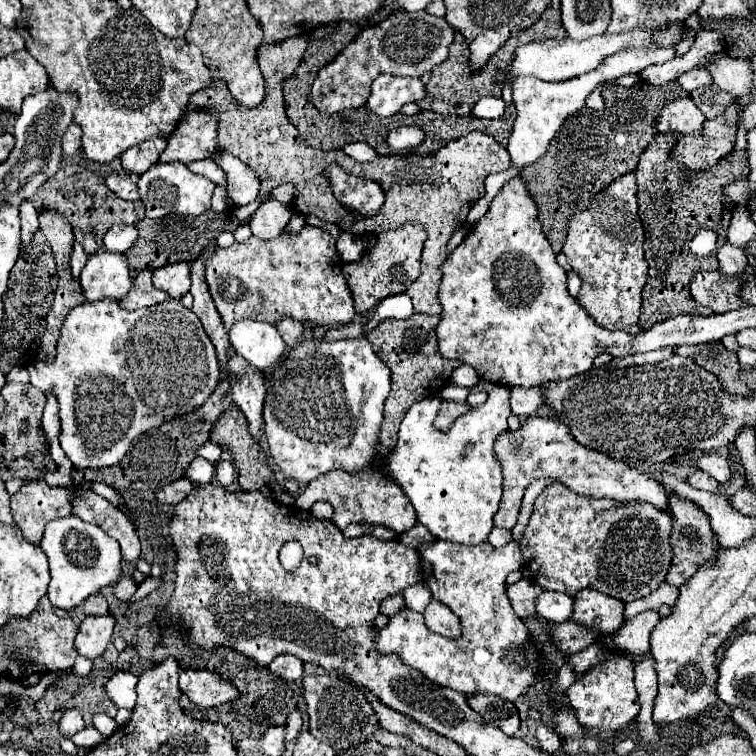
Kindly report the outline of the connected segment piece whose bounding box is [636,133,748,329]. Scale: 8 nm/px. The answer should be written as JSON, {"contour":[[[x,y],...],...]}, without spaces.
{"contour":[[[658,133],[646,151],[640,155],[636,179],[638,179],[638,207],[640,219],[646,231],[644,251],[650,263],[648,281],[642,291],[642,313],[640,327],[650,329],[650,325],[664,321],[674,315],[710,315],[712,311],[700,307],[690,295],[690,277],[696,271],[716,271],[718,259],[716,255],[698,257],[690,251],[690,241],[676,241],[676,225],[668,223],[668,213],[674,213],[674,221],[682,221],[682,225],[690,225],[690,229],[698,229],[698,225],[714,225],[718,221],[718,213],[726,213],[730,209],[730,199],[724,193],[724,187],[740,177],[748,175],[746,151],[734,149],[734,153],[720,159],[714,167],[706,171],[686,171],[684,165],[674,161],[672,151],[676,147],[676,133]]]}

